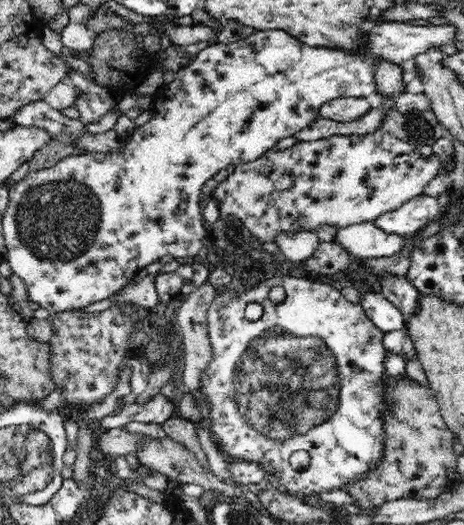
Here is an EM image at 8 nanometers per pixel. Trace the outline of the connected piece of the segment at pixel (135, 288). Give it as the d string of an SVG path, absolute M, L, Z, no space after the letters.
M164 269L155 274L147 274L140 281L128 283L112 300L113 304L126 307L146 308L153 310L158 302L158 291L156 291L156 278L165 273Z

